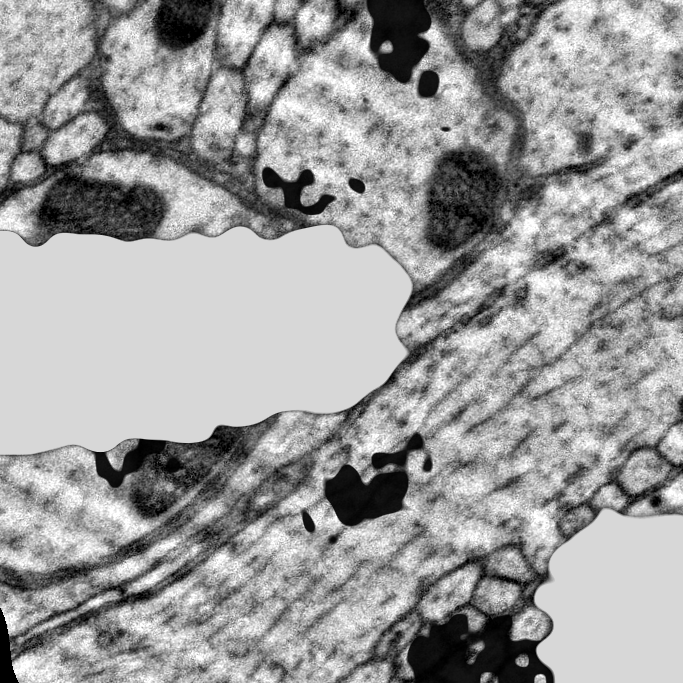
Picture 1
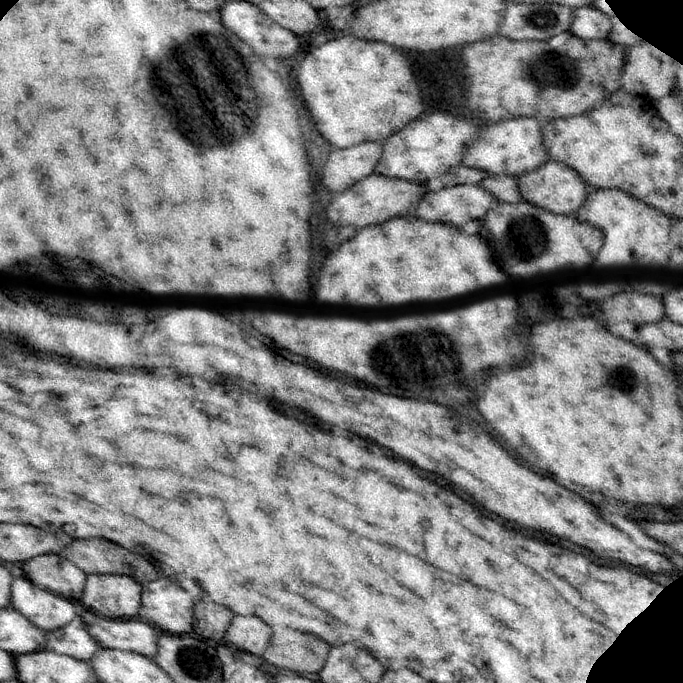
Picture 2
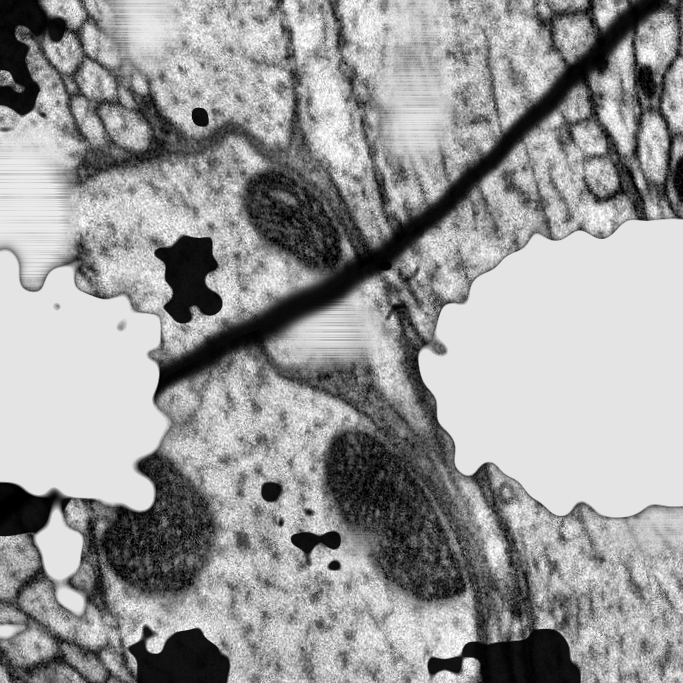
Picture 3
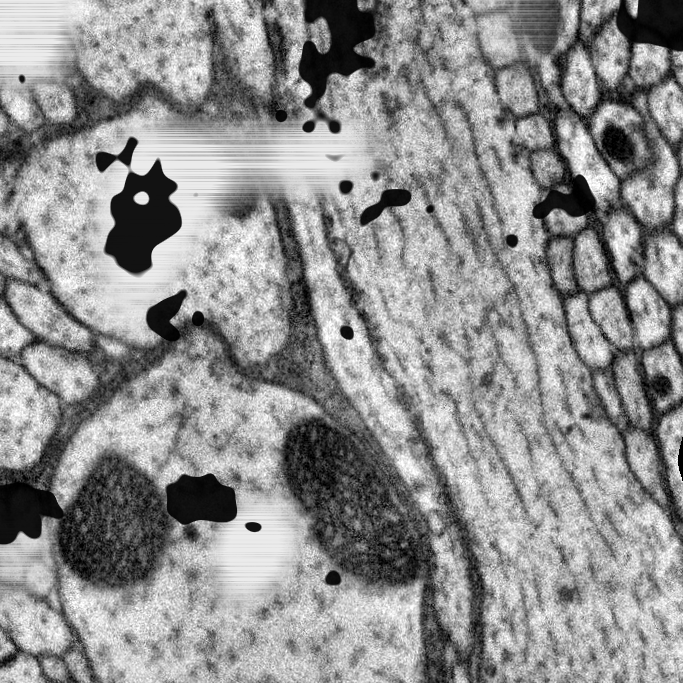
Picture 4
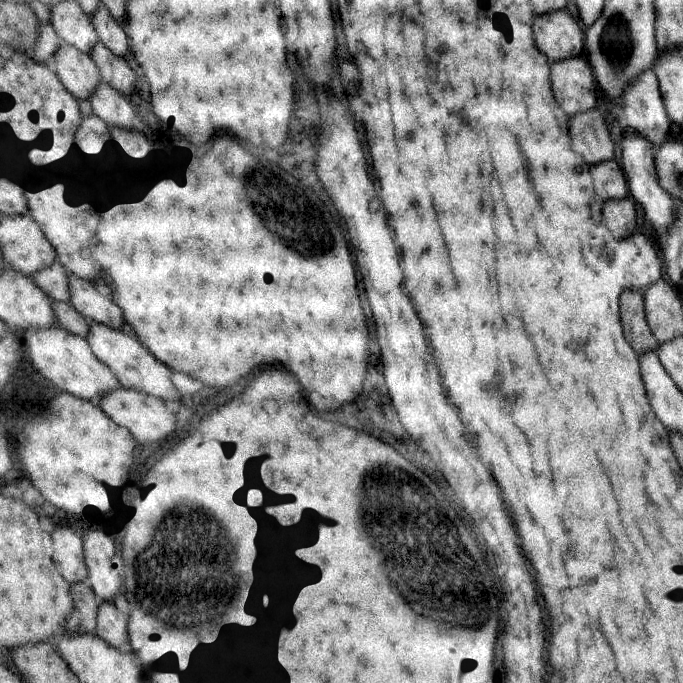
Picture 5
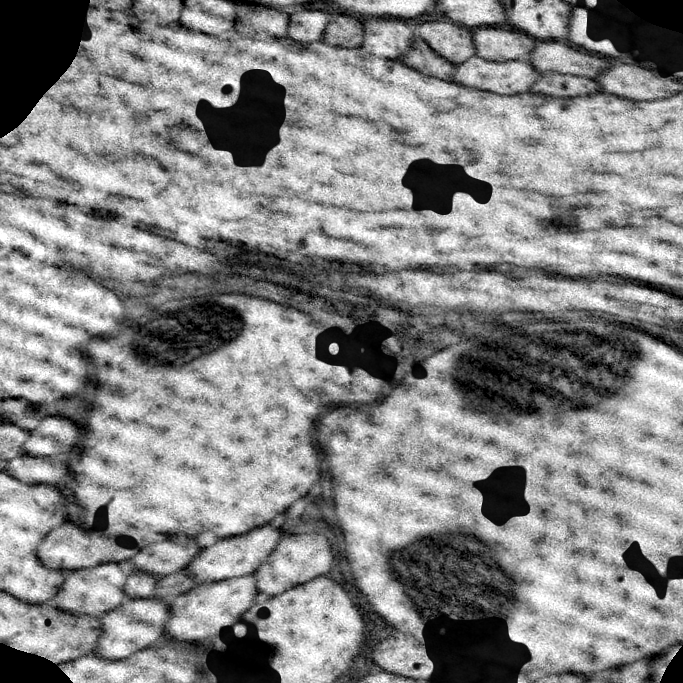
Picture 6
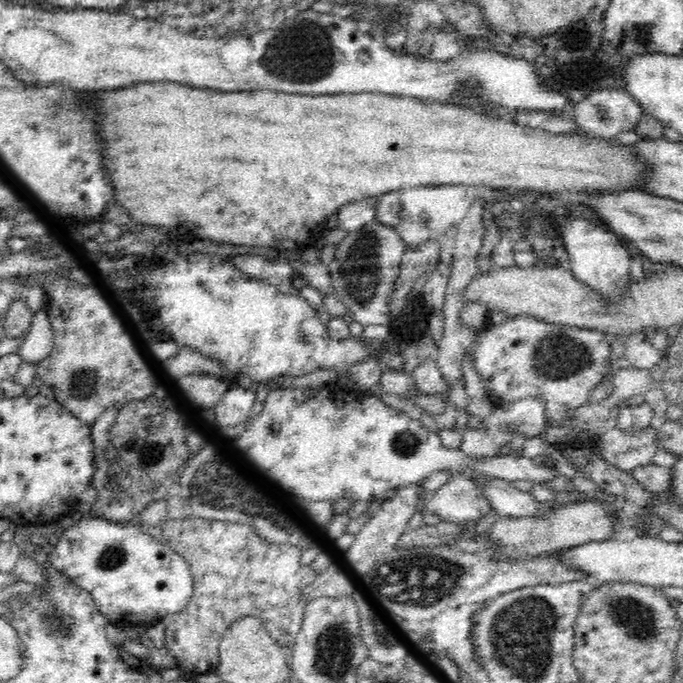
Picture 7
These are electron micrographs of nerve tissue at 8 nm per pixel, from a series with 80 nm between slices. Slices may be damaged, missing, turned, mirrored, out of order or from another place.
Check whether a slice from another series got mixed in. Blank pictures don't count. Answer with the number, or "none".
7

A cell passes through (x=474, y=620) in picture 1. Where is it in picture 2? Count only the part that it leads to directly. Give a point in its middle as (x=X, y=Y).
(x=53, y=572)

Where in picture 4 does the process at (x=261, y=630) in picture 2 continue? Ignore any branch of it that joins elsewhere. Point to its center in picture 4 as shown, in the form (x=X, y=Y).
(x=536, y=134)

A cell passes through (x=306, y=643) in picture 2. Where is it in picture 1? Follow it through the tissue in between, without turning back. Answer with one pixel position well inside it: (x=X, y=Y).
(x=643, y=471)

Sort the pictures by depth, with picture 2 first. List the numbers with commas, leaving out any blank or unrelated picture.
2, 5, 4, 6, 3, 1

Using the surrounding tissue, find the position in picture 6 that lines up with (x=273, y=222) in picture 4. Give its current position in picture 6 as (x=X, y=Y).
(x=271, y=301)

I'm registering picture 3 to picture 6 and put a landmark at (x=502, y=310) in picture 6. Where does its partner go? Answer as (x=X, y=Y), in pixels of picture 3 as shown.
(x=434, y=458)

